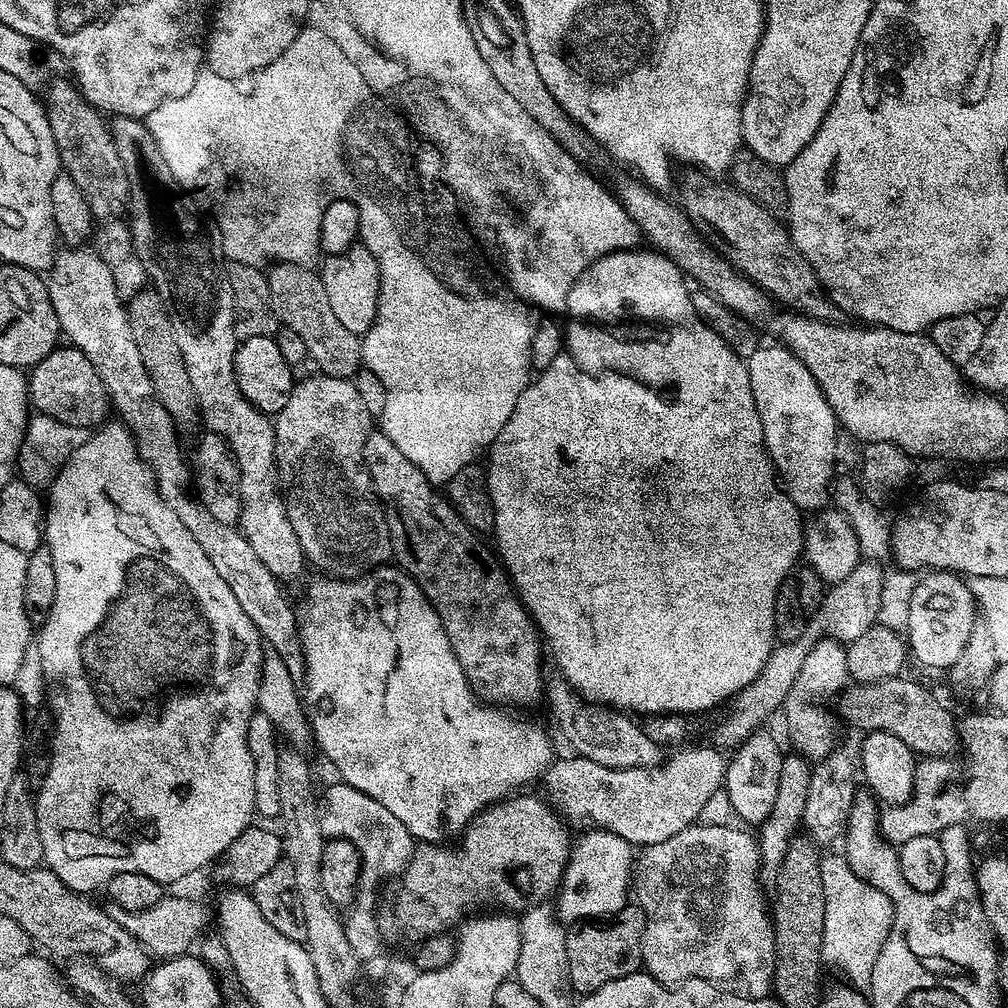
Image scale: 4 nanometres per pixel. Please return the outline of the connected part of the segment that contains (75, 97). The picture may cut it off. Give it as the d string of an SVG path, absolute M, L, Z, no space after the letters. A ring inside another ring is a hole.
M56 78L47 85L47 92L46 111L54 142L58 146L60 166L67 176L74 178L83 207L89 208L100 222L123 217L129 207L128 175L105 117L85 100L75 83L67 84Z

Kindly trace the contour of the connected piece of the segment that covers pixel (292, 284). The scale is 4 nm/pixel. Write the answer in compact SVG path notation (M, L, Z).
M276 262L267 269L270 298L276 317L283 327L301 335L302 342L306 342L308 360L316 363L323 375L352 380L364 363L361 337L338 322L330 308L321 273L316 270L311 272L308 268L311 267L304 262Z

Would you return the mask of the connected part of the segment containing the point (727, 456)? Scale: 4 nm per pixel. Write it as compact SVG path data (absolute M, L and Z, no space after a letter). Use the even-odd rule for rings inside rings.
M635 247L627 248L625 252L606 254L602 258L598 258L577 278L570 290L566 305L567 315L572 315L573 320L566 324L564 349L560 351L558 358L554 358L554 362L550 362L550 366L539 369L535 379L528 383L526 390L522 390L522 394L518 398L518 406L514 406L514 414L510 414L506 426L502 426L498 438L487 453L486 471L490 498L494 506L492 532L494 537L496 536L497 549L495 548L495 551L502 561L502 567L507 572L508 579L512 582L512 587L516 589L517 596L520 597L520 601L524 603L529 616L532 617L532 623L536 625L539 635L546 641L547 651L548 648L552 651L552 656L556 659L557 666L560 667L559 675L567 680L568 685L575 688L576 693L583 696L589 704L607 706L624 714L644 712L645 717L650 717L665 714L693 714L692 712L704 712L707 708L716 708L720 703L723 705L725 702L731 701L737 692L750 686L750 682L754 682L754 678L758 678L762 666L766 666L772 649L777 643L774 630L776 597L780 595L781 587L787 581L784 579L788 575L788 579L793 575L794 569L797 567L796 559L801 559L804 550L806 520L803 520L805 517L802 512L782 490L778 483L777 471L773 468L772 460L767 454L763 440L762 421L758 416L758 410L755 409L754 394L751 393L747 363L741 360L738 354L734 354L734 350L730 350L730 346L726 346L726 342L722 342L722 338L718 338L718 334L714 334L714 330L710 330L710 326L706 326L702 322L702 318L698 318L692 305L693 293L688 292L689 281L678 265L670 257L664 256L658 251L640 251L639 247Z

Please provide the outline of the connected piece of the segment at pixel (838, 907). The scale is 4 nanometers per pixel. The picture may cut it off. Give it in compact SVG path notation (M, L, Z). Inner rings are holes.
M825 855L820 861L822 892L825 895L823 923L823 961L838 966L853 985L864 986L872 981L874 964L893 925L895 905L887 894L870 886L852 872L845 855Z

